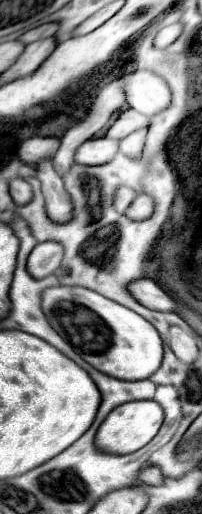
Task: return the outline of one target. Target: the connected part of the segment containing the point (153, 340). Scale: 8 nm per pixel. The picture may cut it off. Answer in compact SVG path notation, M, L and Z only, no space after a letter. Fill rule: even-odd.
M80 286L46 288L42 292L42 312L50 326L72 344L82 360L112 378L144 380L162 364L162 340L158 330L136 312L94 290Z

